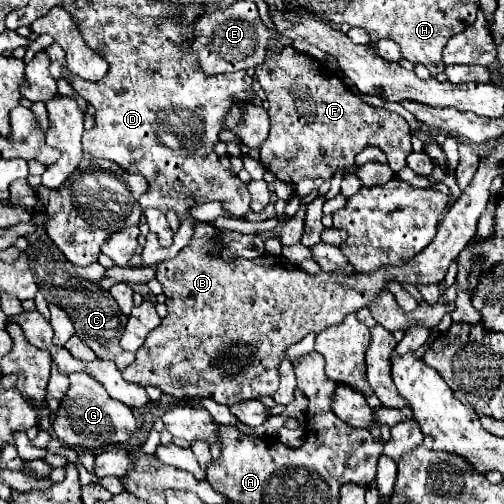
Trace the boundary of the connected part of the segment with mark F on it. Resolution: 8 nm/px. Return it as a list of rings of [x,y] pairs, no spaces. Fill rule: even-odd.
[[[270,38],[266,60],[256,68],[256,78],[270,102],[270,110],[268,110],[270,134],[260,146],[260,162],[264,164],[266,170],[270,170],[276,178],[284,180],[286,184],[294,186],[302,178],[330,180],[336,168],[350,168],[354,164],[356,154],[360,154],[368,146],[376,146],[382,152],[386,152],[388,166],[394,172],[406,168],[406,158],[412,152],[408,122],[394,112],[388,112],[384,108],[374,108],[362,102],[324,62],[300,54],[292,46],[284,46],[278,50],[276,38]]]

